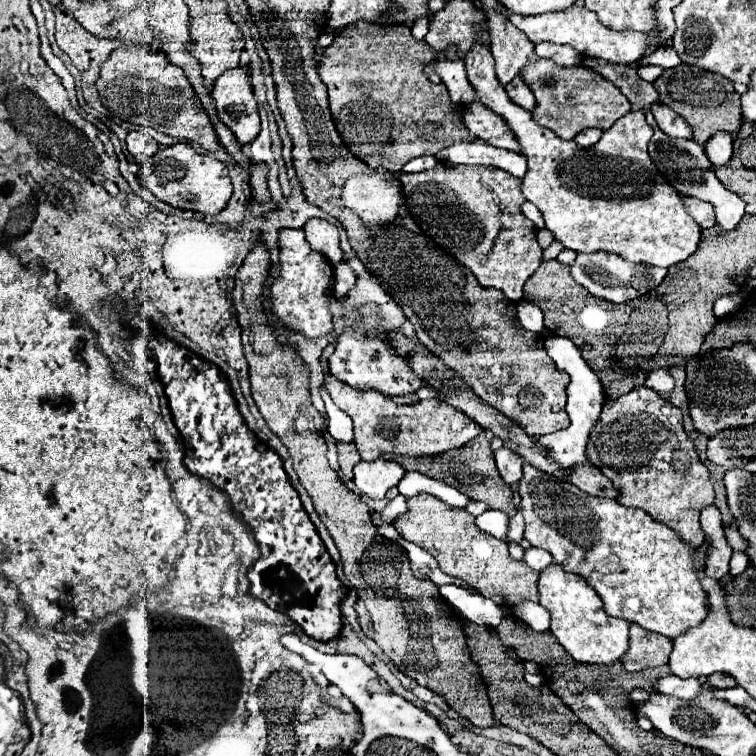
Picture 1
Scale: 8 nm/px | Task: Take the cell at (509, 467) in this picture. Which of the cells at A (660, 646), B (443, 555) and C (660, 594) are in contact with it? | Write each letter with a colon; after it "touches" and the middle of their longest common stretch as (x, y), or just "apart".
A: apart
B: apart
C: touches (521, 471)

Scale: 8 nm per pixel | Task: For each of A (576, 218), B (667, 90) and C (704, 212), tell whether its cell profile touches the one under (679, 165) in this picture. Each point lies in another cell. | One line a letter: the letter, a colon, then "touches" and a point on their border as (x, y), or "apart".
A: touches (652, 159)
B: touches (697, 142)
C: touches (706, 202)

